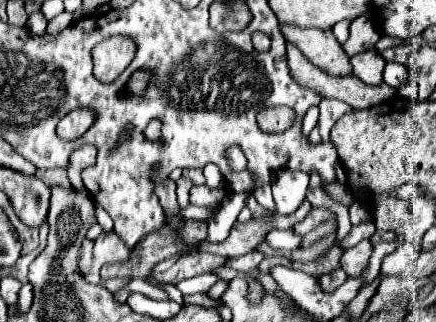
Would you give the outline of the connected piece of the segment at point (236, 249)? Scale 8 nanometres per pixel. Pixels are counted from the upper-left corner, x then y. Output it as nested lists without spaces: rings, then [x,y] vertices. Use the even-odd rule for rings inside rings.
[[[303,201],[301,207],[291,213],[291,215],[279,215],[273,213],[271,219],[259,219],[259,217],[251,217],[247,223],[235,223],[231,229],[231,235],[223,241],[223,243],[201,243],[201,251],[209,251],[213,255],[221,255],[225,259],[229,257],[239,257],[245,255],[253,249],[257,249],[257,245],[261,245],[265,241],[265,235],[275,229],[291,229],[297,221],[303,221],[305,215],[309,213],[311,203]],[[293,223],[293,225],[291,225]]]

